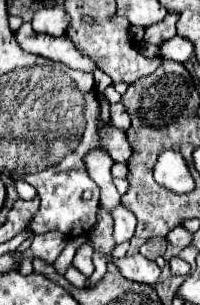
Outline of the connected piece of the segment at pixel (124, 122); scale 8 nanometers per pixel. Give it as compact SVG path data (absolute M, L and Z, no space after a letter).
M122 103L110 105L110 121L112 121L116 127L128 131L128 127L130 127L130 115L126 113L126 109L124 109Z

